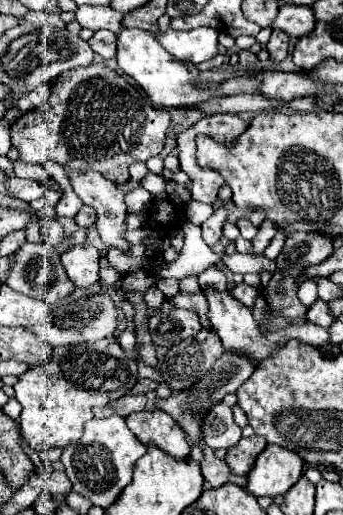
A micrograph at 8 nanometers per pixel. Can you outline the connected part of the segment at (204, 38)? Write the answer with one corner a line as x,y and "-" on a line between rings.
195,28
189,32
167,30
157,40
177,60
199,64
199,62
205,62
205,60
211,60
213,56
217,56
217,52
219,52
217,36
219,36
219,32
213,28

